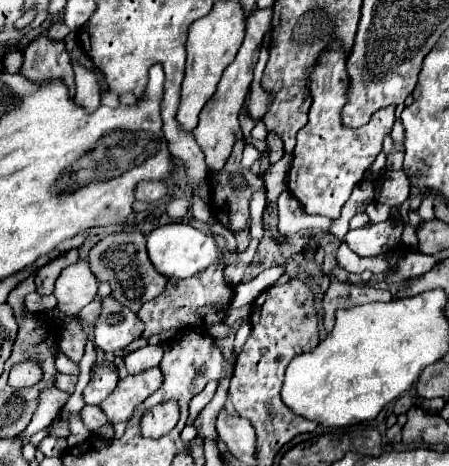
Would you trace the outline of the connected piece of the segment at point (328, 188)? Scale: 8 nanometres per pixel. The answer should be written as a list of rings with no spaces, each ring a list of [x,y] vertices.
[[[332,43],[326,51],[322,51],[312,75],[310,75],[310,91],[312,91],[312,107],[310,119],[306,127],[298,131],[298,141],[294,147],[294,161],[288,173],[288,189],[300,201],[304,213],[308,215],[326,215],[340,217],[342,205],[352,195],[356,183],[360,183],[382,151],[384,137],[392,131],[394,125],[394,107],[384,107],[360,129],[346,129],[340,123],[340,109],[346,103],[348,75],[346,75],[346,59],[340,43]]]

